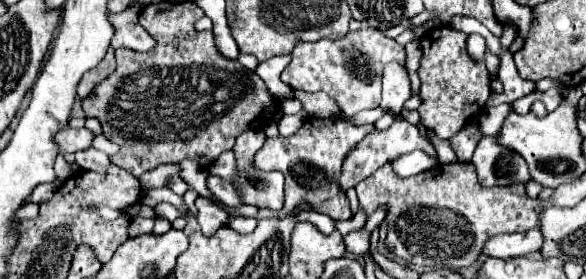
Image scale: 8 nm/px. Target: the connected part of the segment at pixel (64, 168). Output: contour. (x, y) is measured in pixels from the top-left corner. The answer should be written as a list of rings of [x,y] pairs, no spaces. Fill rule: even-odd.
[[[58,153],[56,157],[54,169],[56,175],[62,180],[68,179],[70,177],[70,174],[77,174],[79,171],[81,171],[81,168],[76,163],[69,165],[64,160],[61,153]]]

